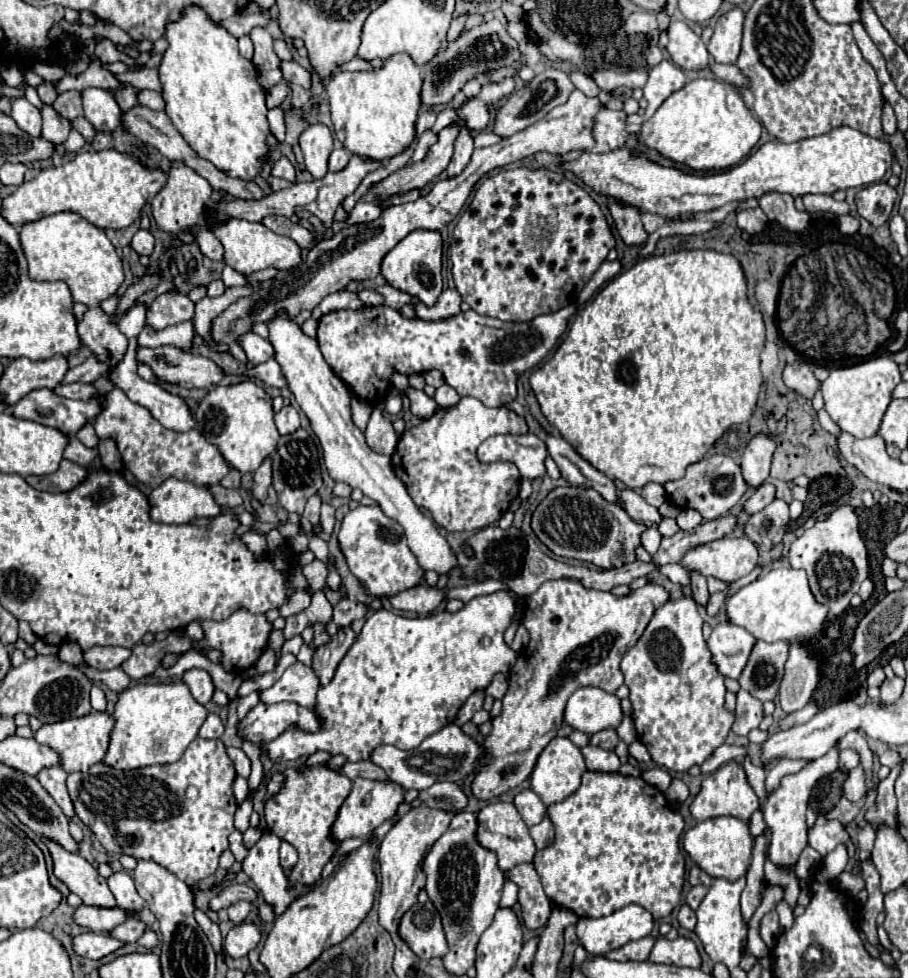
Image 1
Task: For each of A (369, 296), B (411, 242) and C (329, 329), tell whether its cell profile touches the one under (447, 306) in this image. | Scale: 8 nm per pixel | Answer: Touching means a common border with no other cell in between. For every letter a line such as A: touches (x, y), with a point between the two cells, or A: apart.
A: apart
B: touches (435, 300)
C: touches (437, 319)

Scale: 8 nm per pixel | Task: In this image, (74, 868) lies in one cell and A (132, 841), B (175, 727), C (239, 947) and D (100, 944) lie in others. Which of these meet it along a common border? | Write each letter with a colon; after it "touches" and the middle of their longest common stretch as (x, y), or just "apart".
A: apart
B: apart
C: apart
D: apart

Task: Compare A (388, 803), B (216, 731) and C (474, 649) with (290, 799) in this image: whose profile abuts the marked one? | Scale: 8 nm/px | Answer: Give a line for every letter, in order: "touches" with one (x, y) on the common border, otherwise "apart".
A: touches (337, 813)
B: apart
C: touches (289, 763)

